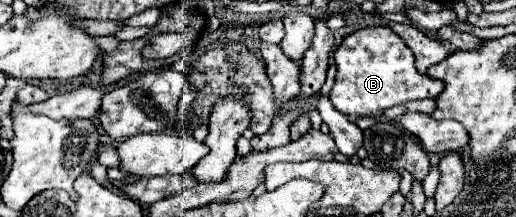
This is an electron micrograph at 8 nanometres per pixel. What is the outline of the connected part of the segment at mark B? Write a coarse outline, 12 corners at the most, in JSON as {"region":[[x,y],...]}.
{"region":[[386,26],[336,48],[330,100],[372,116],[444,90]]}

